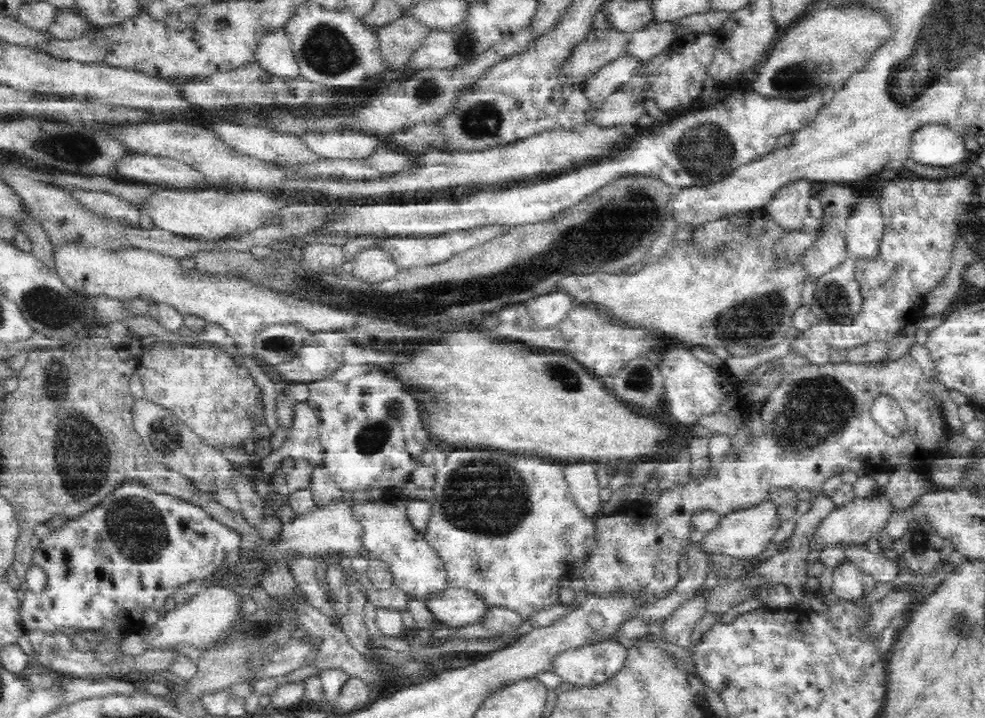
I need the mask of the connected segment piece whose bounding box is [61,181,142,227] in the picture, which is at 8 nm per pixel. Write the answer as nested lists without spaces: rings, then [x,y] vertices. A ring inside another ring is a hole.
[[[63,184],[66,185],[66,190],[77,201],[86,205],[86,208],[95,210],[100,214],[106,214],[110,217],[116,217],[121,223],[130,225],[133,227],[140,227],[140,214],[141,208],[126,200],[123,196],[106,192],[105,190],[90,190],[88,188],[82,188],[75,184]]]

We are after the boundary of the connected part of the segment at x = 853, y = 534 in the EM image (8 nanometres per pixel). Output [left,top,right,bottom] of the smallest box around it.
[800,495,892,556]

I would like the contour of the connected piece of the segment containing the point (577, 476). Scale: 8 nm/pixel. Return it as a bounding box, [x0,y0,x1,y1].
[563,462,601,514]

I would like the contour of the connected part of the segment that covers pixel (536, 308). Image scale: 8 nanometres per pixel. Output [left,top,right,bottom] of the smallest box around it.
[524,288,578,326]

